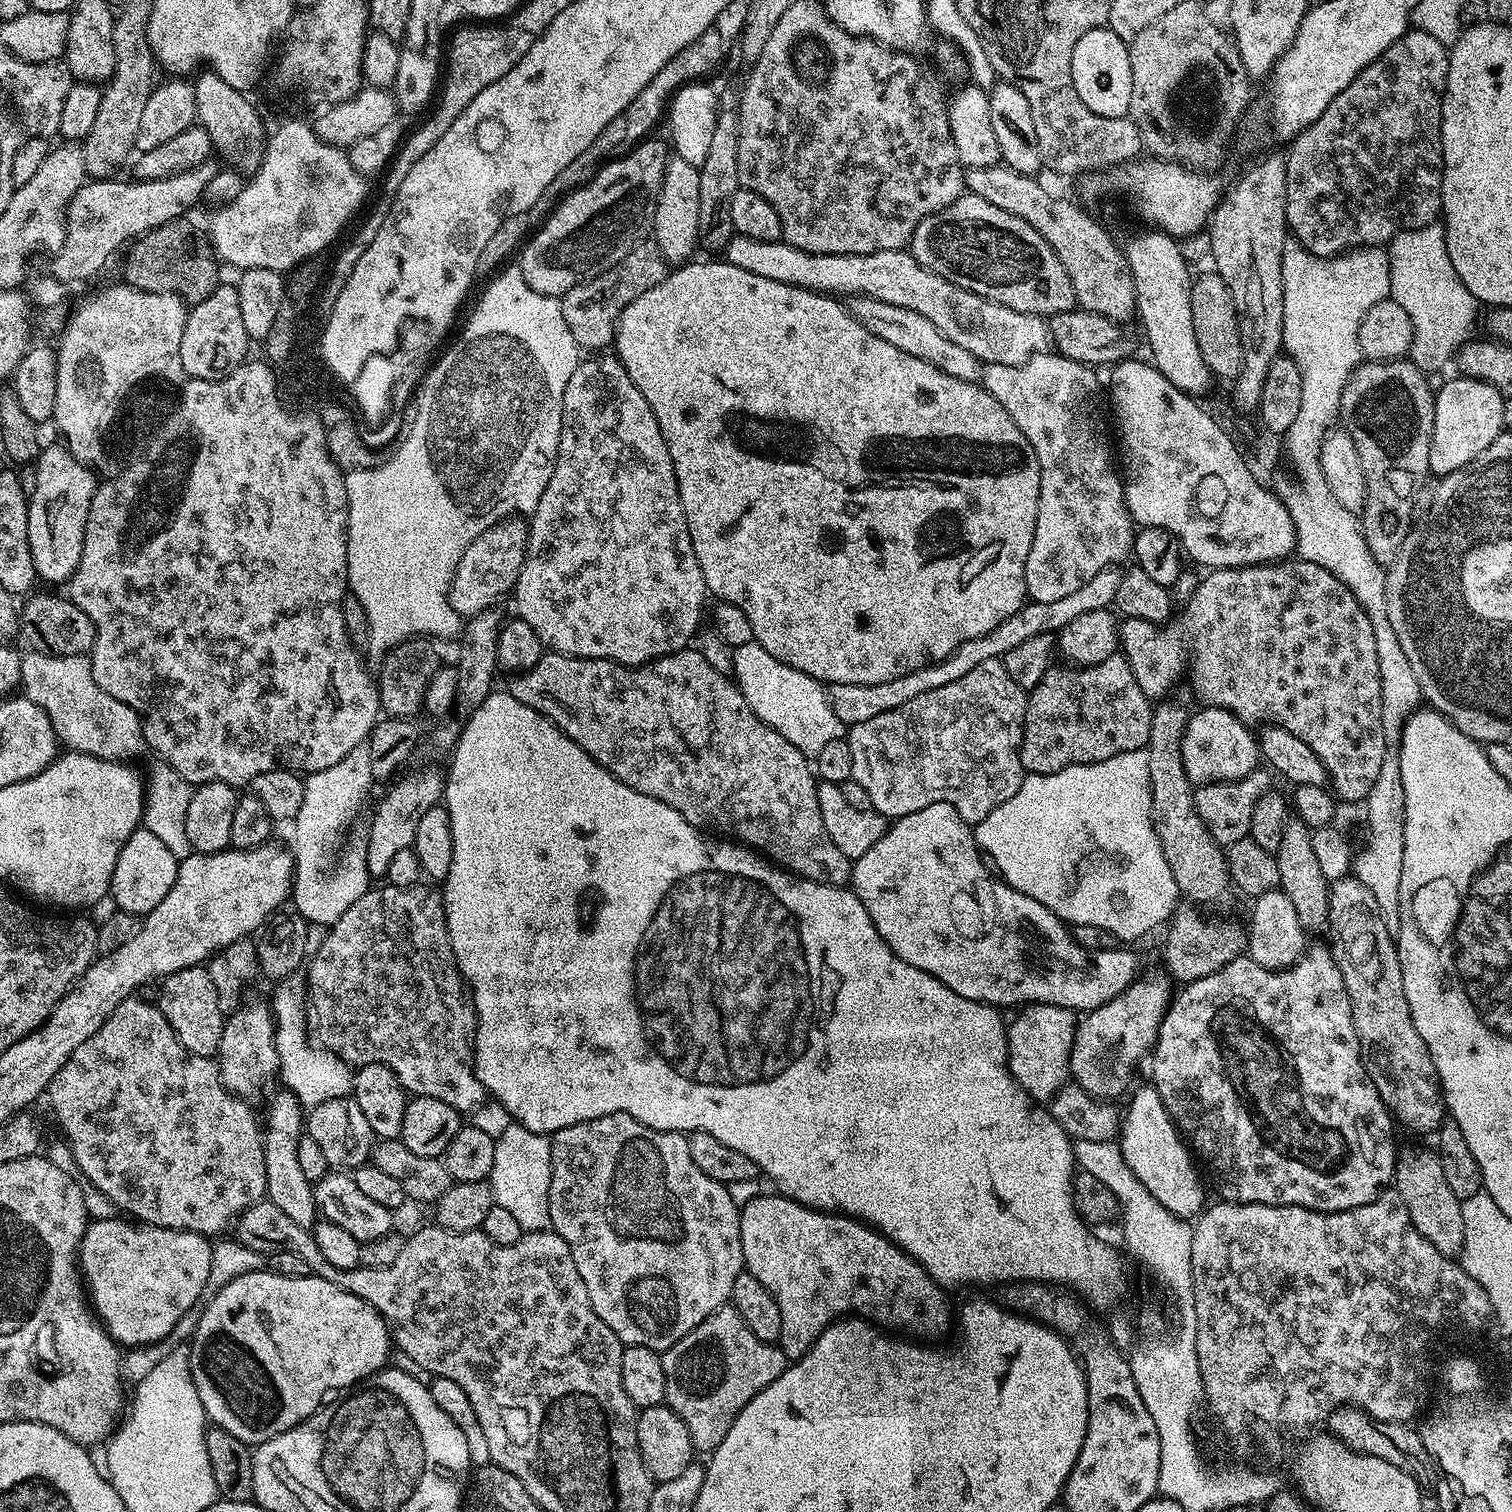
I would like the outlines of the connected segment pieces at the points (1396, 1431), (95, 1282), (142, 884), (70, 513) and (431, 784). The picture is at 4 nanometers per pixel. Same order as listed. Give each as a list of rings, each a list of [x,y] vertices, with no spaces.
[[[1343,1404],[1341,1408],[1332,1411],[1328,1415],[1326,1427],[1328,1427],[1327,1431],[1336,1439],[1341,1440],[1347,1448],[1352,1448],[1364,1456],[1382,1458],[1382,1462],[1390,1462],[1390,1466],[1398,1466],[1398,1470],[1414,1478],[1414,1482],[1421,1490],[1428,1490],[1435,1484],[1437,1487],[1437,1466],[1430,1458],[1430,1454],[1426,1454],[1426,1446],[1422,1446],[1422,1438],[1415,1427],[1408,1428],[1412,1426],[1407,1423],[1395,1424],[1379,1420],[1356,1407],[1355,1404]]]
[[[128,1218],[120,1219],[124,1220],[93,1219],[89,1223],[80,1243],[78,1264],[86,1277],[90,1303],[97,1317],[117,1344],[131,1349],[166,1339],[175,1323],[191,1307],[201,1303],[200,1295],[204,1296],[206,1292],[214,1244],[209,1237],[199,1236],[196,1232],[159,1228]]]
[[[143,826],[137,828],[123,844],[111,874],[109,895],[116,904],[114,906],[119,911],[135,916],[148,915],[170,892],[177,877],[178,864],[176,856],[166,849],[163,841],[155,837],[152,831]]]
[[[57,442],[41,451],[34,464],[38,486],[28,498],[28,537],[36,575],[45,585],[63,585],[71,580],[82,558],[86,518],[98,487],[97,473],[83,460],[76,459],[63,443]]]
[[[420,768],[417,772],[410,773],[409,776],[403,776],[401,775],[391,785],[393,788],[381,798],[380,805],[377,806],[376,813],[372,816],[372,825],[368,828],[368,840],[366,839],[364,844],[364,857],[368,875],[372,878],[387,877],[388,867],[394,854],[398,854],[398,850],[412,847],[414,830],[418,830],[418,821],[422,819],[422,814],[426,814],[426,810],[437,807],[444,794],[446,776],[441,769],[439,772],[436,768]]]

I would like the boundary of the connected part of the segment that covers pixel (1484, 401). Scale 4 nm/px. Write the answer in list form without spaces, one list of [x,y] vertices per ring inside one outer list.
[[[1469,376],[1455,379],[1446,381],[1434,392],[1434,434],[1430,442],[1428,471],[1436,478],[1454,474],[1454,470],[1462,470],[1462,466],[1474,462],[1474,458],[1478,458],[1478,454],[1482,454],[1482,450],[1486,450],[1486,446],[1505,431],[1502,422],[1505,393],[1493,384],[1472,380]]]

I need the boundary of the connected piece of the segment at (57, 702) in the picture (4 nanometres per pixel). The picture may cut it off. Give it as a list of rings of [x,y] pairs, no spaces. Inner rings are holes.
[[[34,651],[27,655],[20,662],[23,695],[50,718],[57,741],[64,743],[65,740],[73,752],[117,762],[132,762],[135,756],[146,752],[140,715],[126,706],[126,702],[110,698],[110,694],[94,682],[92,661],[87,655],[47,656]]]

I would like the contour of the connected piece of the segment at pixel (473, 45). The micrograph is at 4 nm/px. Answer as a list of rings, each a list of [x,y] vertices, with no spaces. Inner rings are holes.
[[[484,24],[475,26],[476,28],[464,28],[455,34],[450,46],[450,52],[448,54],[447,51],[446,54],[444,75],[440,84],[437,102],[433,107],[433,110],[435,110],[430,118],[416,132],[411,134],[409,139],[407,137],[403,141],[389,170],[385,173],[384,178],[386,178],[386,180],[382,183],[380,192],[387,193],[392,198],[395,197],[398,186],[402,184],[403,179],[406,178],[406,174],[410,174],[411,167],[422,158],[422,155],[430,150],[431,146],[434,146],[435,142],[438,142],[438,139],[442,138],[443,134],[446,134],[446,130],[453,125],[454,118],[458,118],[458,116],[462,114],[462,110],[464,110],[486,86],[490,86],[491,82],[496,82],[498,78],[502,78],[504,74],[509,73],[510,70],[522,60],[522,55],[530,50],[530,46],[533,45],[536,39],[529,31],[522,30],[514,24],[509,24],[509,26],[504,28],[488,28],[492,26]]]

